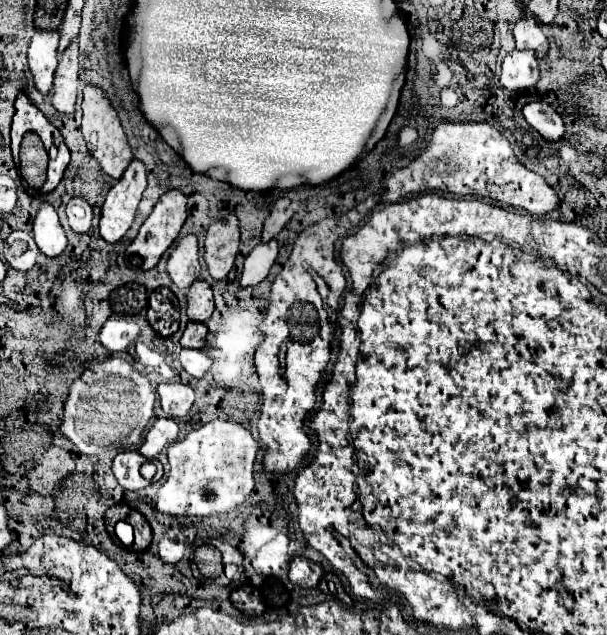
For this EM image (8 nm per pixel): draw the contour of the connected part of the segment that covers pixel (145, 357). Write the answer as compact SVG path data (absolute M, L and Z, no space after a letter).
M137 342L137 356L139 356L139 362L143 364L143 366L151 366L155 372L159 372L163 378L173 378L173 370L165 364L165 360L157 354L157 352L153 352L149 346L145 346L143 342Z

